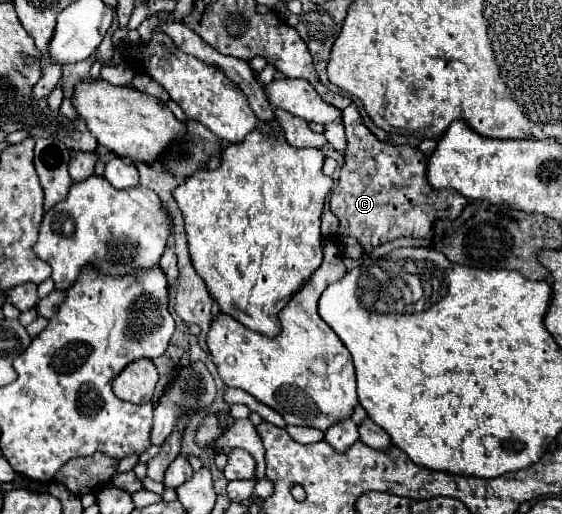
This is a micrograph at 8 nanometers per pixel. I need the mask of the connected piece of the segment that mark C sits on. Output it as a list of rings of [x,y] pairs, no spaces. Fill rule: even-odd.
[[[356,105],[342,111],[342,125],[348,143],[338,185],[330,195],[330,209],[340,221],[338,231],[358,239],[364,253],[372,253],[374,247],[400,237],[430,239],[438,219],[456,219],[464,211],[466,197],[430,187],[426,181],[428,157],[420,149],[378,141],[362,123]]]

